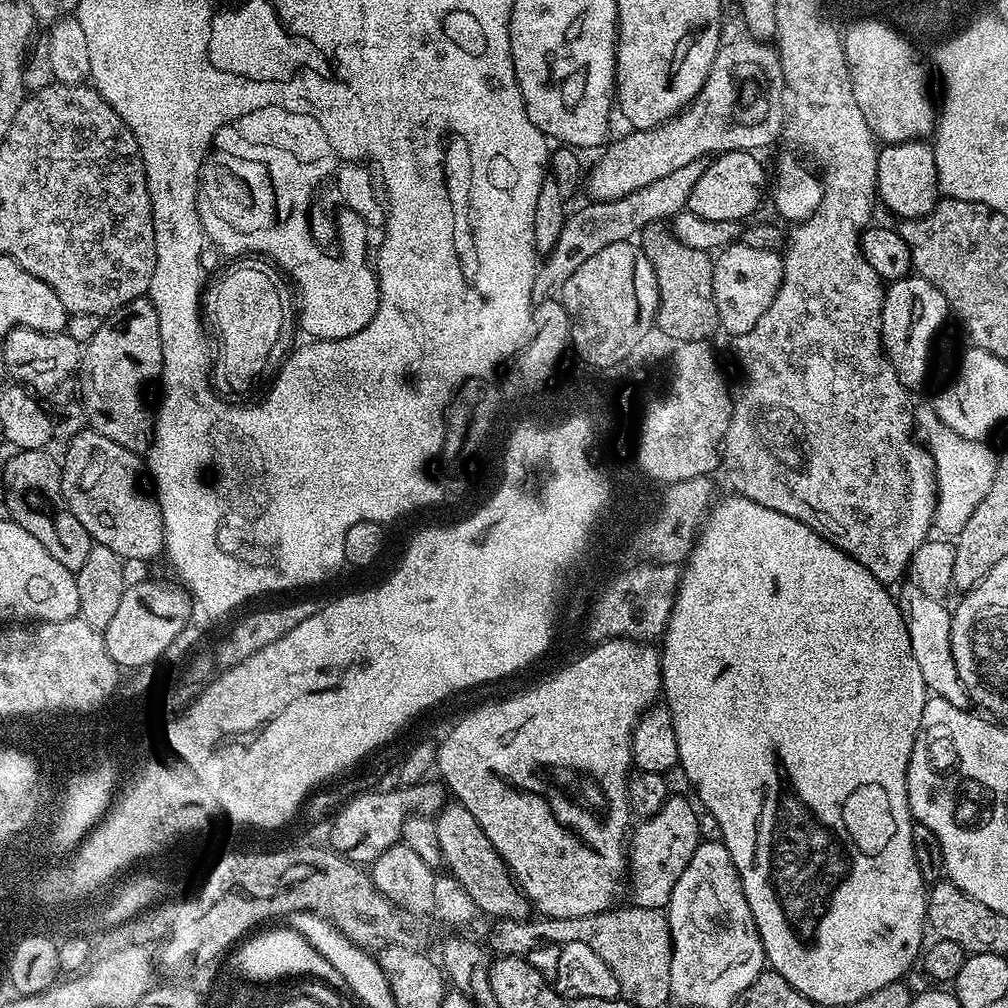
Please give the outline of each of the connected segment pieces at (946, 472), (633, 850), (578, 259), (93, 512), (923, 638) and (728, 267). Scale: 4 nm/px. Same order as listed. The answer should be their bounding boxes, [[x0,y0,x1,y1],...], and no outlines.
[[913,403,996,538],[630,794,702,909],[533,160,705,301],[59,430,164,560],[898,582,969,708],[714,242,784,338]]

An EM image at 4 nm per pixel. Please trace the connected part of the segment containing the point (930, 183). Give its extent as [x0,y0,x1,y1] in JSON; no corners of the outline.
[876,139,941,221]

